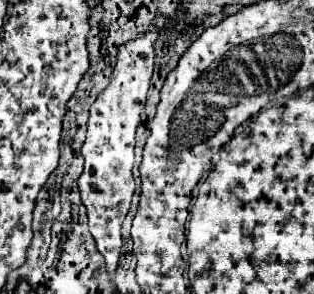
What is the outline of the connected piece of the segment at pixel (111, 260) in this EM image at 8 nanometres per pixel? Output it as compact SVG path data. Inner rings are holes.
M151 25L147 31L135 35L119 47L117 65L111 75L109 87L91 105L91 117L87 123L87 139L81 147L85 157L85 171L79 177L81 201L87 209L89 231L97 243L99 253L107 261L107 273L113 277L121 257L121 223L129 211L131 197L135 193L133 179L133 149L135 131L141 125L141 113L147 101L147 89L155 65L155 43L159 29Z

